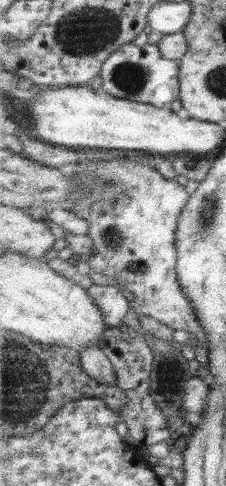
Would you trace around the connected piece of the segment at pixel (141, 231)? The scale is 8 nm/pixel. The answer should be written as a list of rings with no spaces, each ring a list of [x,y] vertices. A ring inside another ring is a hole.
[[[144,155],[142,159],[123,157],[112,161],[80,161],[74,165],[78,189],[74,191],[76,203],[71,209],[78,217],[88,220],[89,237],[94,241],[94,254],[88,257],[87,263],[94,272],[107,275],[120,284],[129,294],[131,307],[138,317],[150,316],[173,330],[207,335],[194,312],[194,302],[178,283],[178,224],[192,195],[178,181],[162,177],[152,163],[152,157]],[[98,178],[106,183],[94,183]]]

